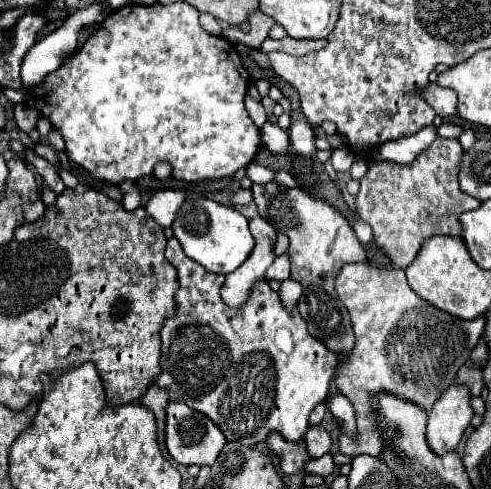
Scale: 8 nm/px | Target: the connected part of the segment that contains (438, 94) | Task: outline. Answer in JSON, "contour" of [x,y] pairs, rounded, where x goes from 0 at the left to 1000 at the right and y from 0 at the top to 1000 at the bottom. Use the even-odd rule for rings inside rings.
{"contour":[[[876,168],[855,188],[847,180],[847,192],[864,196],[868,209],[888,225],[892,237],[921,237],[921,233],[929,233],[929,188],[925,184],[896,180],[892,172]]]}

